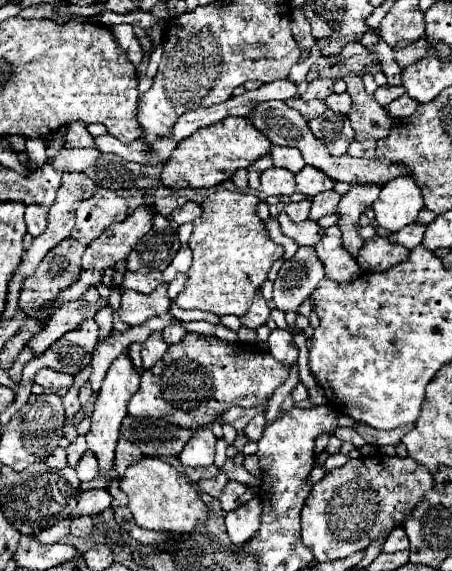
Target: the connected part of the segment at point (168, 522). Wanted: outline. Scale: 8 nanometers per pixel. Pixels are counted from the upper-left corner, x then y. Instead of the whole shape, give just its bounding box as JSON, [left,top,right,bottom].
[121,458,209,532]

